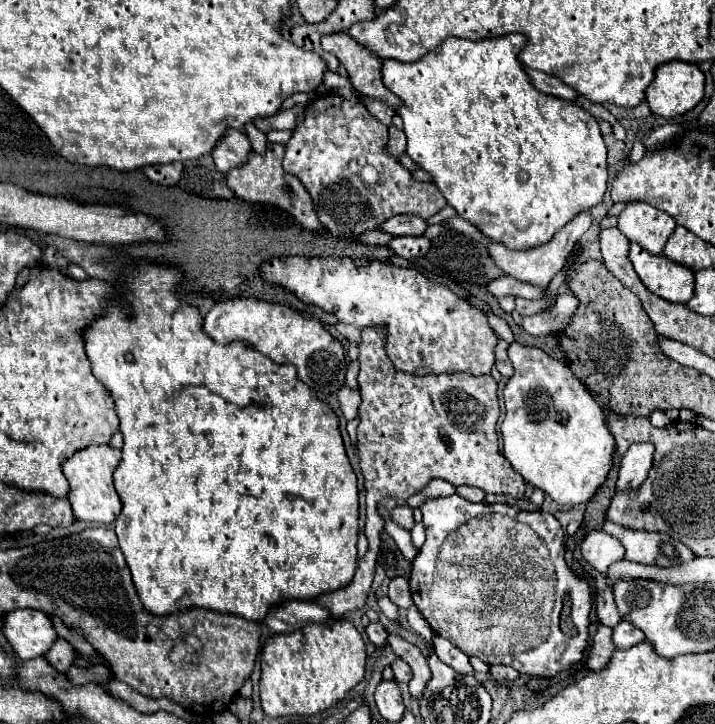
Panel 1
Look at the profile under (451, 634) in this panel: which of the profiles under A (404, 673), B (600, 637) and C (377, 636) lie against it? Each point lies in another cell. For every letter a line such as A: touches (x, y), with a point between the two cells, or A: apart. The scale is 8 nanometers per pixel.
A: apart
B: touches (587, 652)
C: apart

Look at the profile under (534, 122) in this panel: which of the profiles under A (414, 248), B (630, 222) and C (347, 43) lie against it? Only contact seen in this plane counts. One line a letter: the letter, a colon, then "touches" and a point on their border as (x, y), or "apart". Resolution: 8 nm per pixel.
A: apart
B: apart
C: touches (387, 87)

